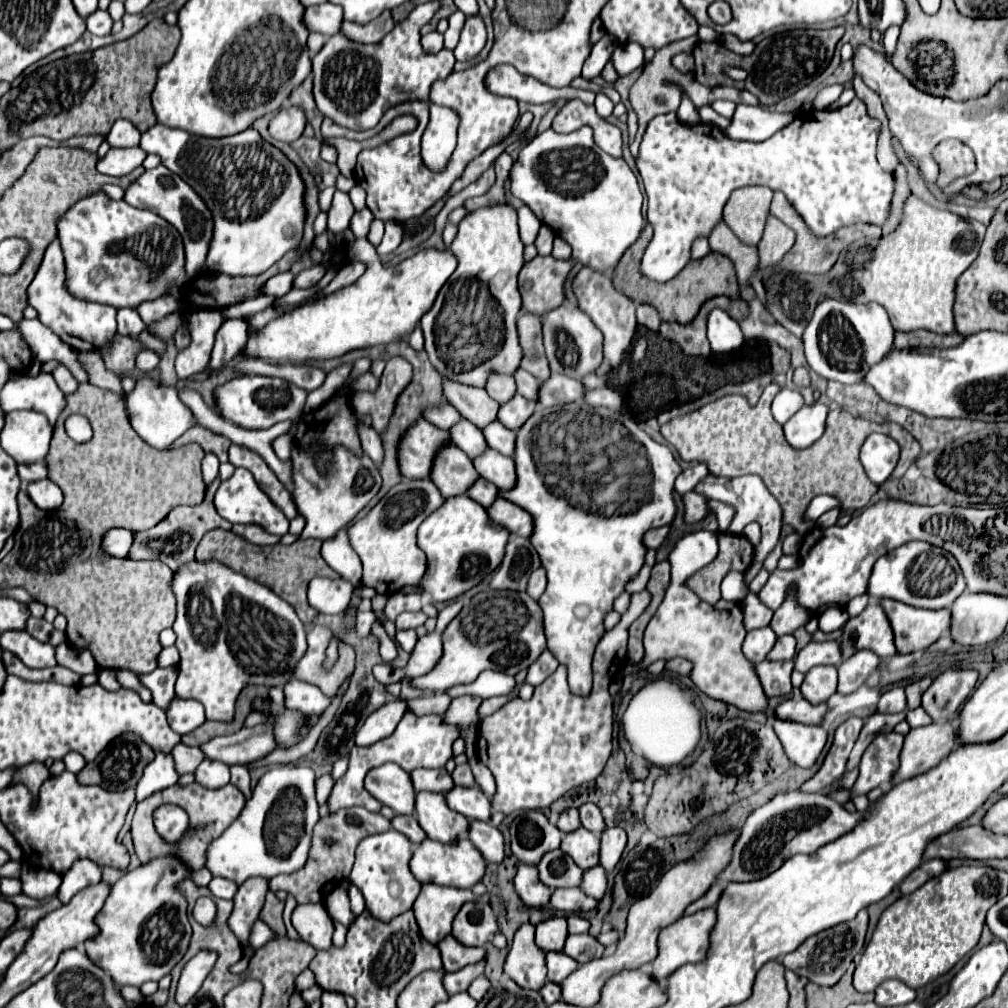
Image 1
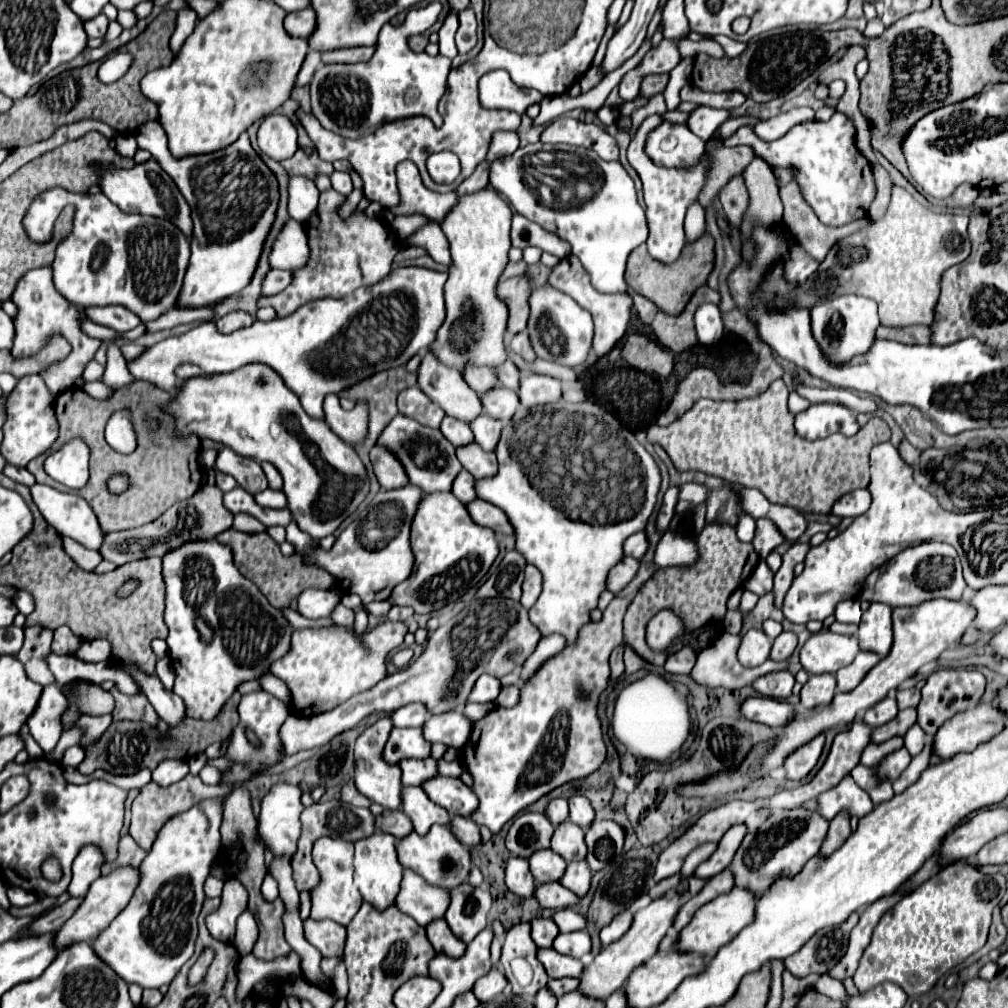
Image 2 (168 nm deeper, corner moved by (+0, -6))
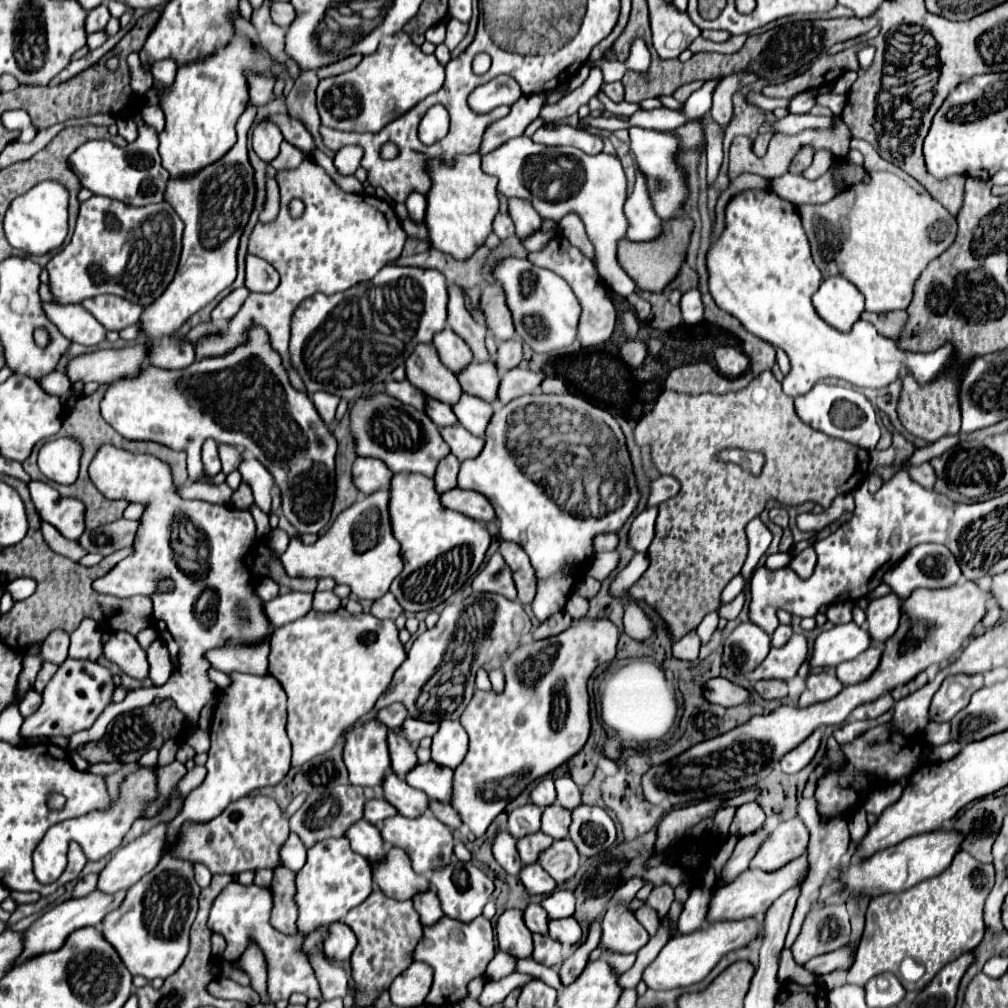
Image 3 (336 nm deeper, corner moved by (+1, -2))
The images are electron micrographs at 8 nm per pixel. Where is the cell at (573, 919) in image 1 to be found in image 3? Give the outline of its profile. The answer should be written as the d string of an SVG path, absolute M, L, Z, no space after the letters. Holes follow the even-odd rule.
M555 891L541 905L547 911L549 919L573 917L573 911L575 911L575 895L569 893L569 891Z

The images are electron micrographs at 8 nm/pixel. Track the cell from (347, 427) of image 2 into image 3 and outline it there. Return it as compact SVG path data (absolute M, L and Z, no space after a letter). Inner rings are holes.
M319 391L319 393L315 393L315 395L311 397L311 401L315 403L321 419L323 419L327 425L333 425L333 421L335 421L335 405L339 405L337 395L329 395L329 393Z

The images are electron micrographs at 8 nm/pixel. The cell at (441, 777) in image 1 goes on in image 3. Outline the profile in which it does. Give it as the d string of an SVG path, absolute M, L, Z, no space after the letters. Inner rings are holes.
M389 731L389 755L391 755L391 767L393 773L405 779L405 775L419 763L417 761L417 749L403 737L393 731Z

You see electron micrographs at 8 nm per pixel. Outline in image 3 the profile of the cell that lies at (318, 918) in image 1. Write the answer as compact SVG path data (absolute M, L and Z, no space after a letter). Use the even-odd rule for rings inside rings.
M333 923L327 929L327 937L323 941L325 957L329 961L347 961L357 945L355 933L345 923Z

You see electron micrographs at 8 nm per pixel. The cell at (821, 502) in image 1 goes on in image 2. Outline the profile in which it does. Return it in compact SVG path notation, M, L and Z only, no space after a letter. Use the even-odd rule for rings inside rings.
M856 489L838 499L832 507L832 513L838 517L858 517L870 507L870 501L872 497L868 489Z

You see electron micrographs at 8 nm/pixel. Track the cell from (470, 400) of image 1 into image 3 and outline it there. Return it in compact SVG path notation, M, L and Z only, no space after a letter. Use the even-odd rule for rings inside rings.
M419 345L405 365L407 379L431 399L453 405L461 397L459 379L441 363L433 345Z

